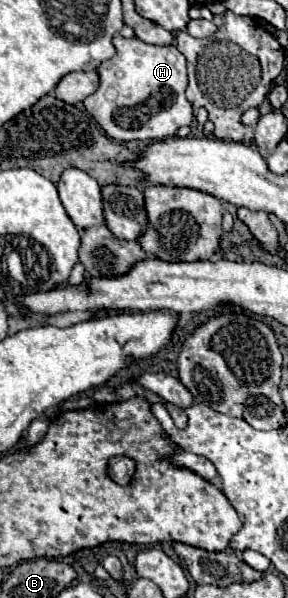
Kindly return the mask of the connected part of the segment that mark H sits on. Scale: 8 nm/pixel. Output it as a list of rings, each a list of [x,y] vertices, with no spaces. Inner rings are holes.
[[[120,34],[112,38],[112,44],[116,48],[116,54],[98,66],[100,86],[92,96],[84,100],[88,114],[96,118],[96,122],[106,130],[106,134],[120,142],[162,140],[168,136],[176,136],[176,132],[182,126],[190,126],[194,120],[194,114],[192,114],[192,104],[186,100],[186,94],[184,94],[188,86],[184,54],[174,44],[154,46],[138,38],[122,38]]]

